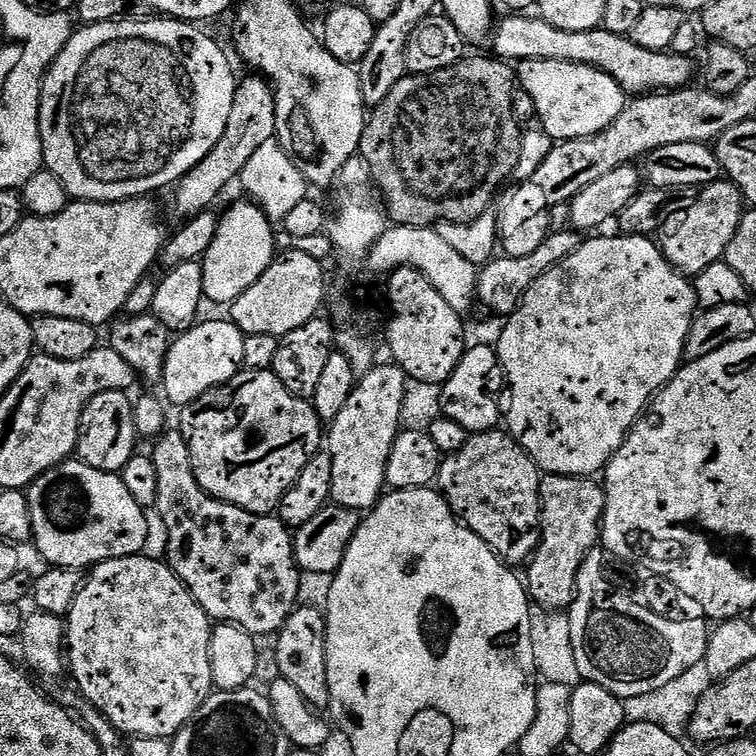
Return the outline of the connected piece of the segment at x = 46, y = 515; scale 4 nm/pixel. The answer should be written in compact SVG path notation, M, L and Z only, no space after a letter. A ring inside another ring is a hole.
M69 458L39 476L26 495L32 507L34 545L44 555L46 565L53 569L91 570L107 560L139 556L147 549L149 533L145 508L134 500L123 479L115 472L94 470L94 466L79 458Z

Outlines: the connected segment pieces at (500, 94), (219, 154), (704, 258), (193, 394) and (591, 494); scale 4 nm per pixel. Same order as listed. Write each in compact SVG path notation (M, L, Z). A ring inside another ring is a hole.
M472 56L455 64L452 68L431 72L425 76L415 74L405 74L398 82L398 86L391 92L384 103L375 109L376 112L367 117L364 125L364 136L360 140L359 155L366 158L366 162L372 171L372 178L379 195L382 197L382 203L386 209L386 215L393 225L402 227L422 227L436 228L442 223L469 224L473 220L484 215L493 207L492 199L500 192L500 187L509 179L510 181L516 175L516 167L519 164L519 158L522 154L524 135L520 130L521 121L517 120L514 114L514 100L518 91L518 77L511 63L505 62L499 58L488 56Z
M248 74L239 81L234 106L230 112L230 122L222 134L222 138L202 158L198 166L194 166L175 185L176 197L172 200L172 212L177 216L177 221L187 222L193 220L198 214L209 211L212 203L231 186L239 181L240 175L246 168L255 153L267 143L275 141L278 133L276 131L276 114L274 111L274 89L265 77L259 74Z
M727 178L701 187L698 195L700 200L694 201L685 212L673 211L658 234L664 257L689 278L695 278L706 270L706 266L714 266L714 262L727 257L730 242L746 211L746 201L740 187Z
M231 319L208 320L197 322L186 332L181 332L173 339L172 347L168 349L166 366L164 367L164 379L162 389L168 395L167 403L187 406L193 404L199 396L204 396L212 388L221 388L223 384L229 384L244 368L244 333L238 330L238 326L233 324Z
M545 475L540 481L540 522L540 546L526 568L528 595L537 609L564 612L576 598L584 559L592 555L602 540L603 487L592 478Z

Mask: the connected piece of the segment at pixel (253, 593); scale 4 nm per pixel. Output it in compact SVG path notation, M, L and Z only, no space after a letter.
M178 430L165 431L155 441L156 449L150 452L157 467L158 492L156 506L169 530L166 563L176 571L176 577L190 590L190 594L202 606L213 621L237 624L251 636L275 637L286 626L287 620L301 603L300 565L296 563L296 546L293 533L275 515L255 516L252 512L214 498L198 482L190 458L190 446Z

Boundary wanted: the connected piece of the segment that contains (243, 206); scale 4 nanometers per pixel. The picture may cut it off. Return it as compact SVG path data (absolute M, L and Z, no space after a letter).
M243 199L219 219L214 242L210 242L210 250L206 250L202 257L205 301L231 305L233 300L246 294L246 290L250 290L271 267L272 261L277 259L273 221L256 202Z

